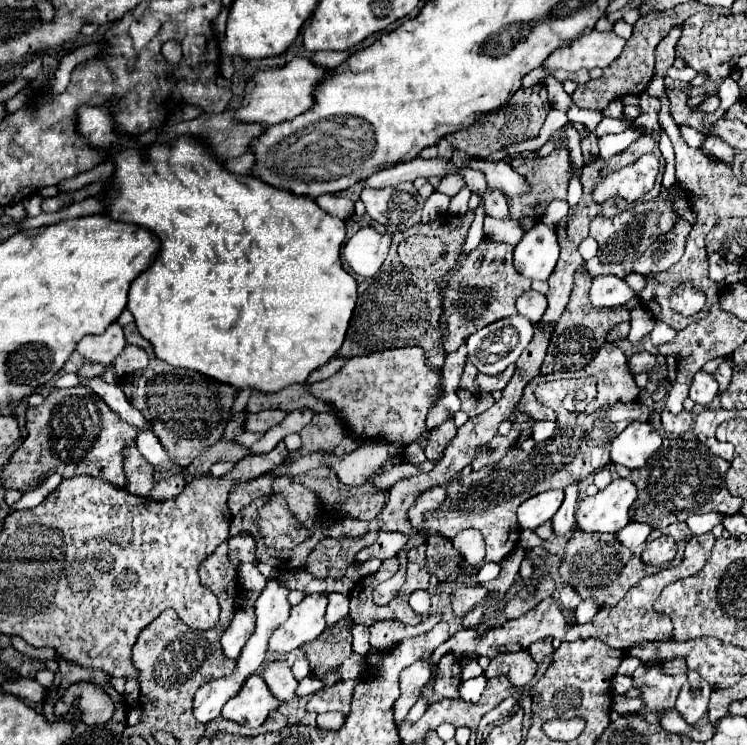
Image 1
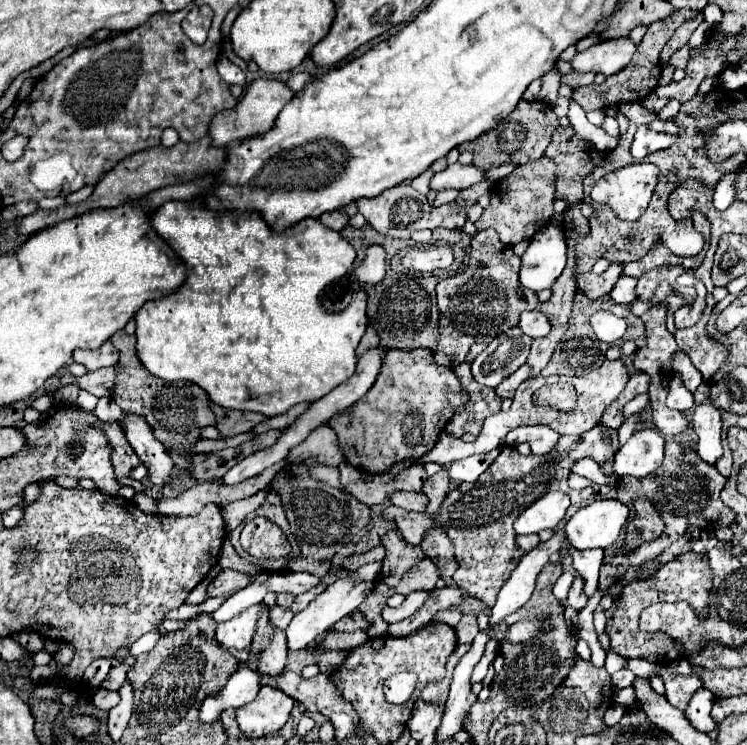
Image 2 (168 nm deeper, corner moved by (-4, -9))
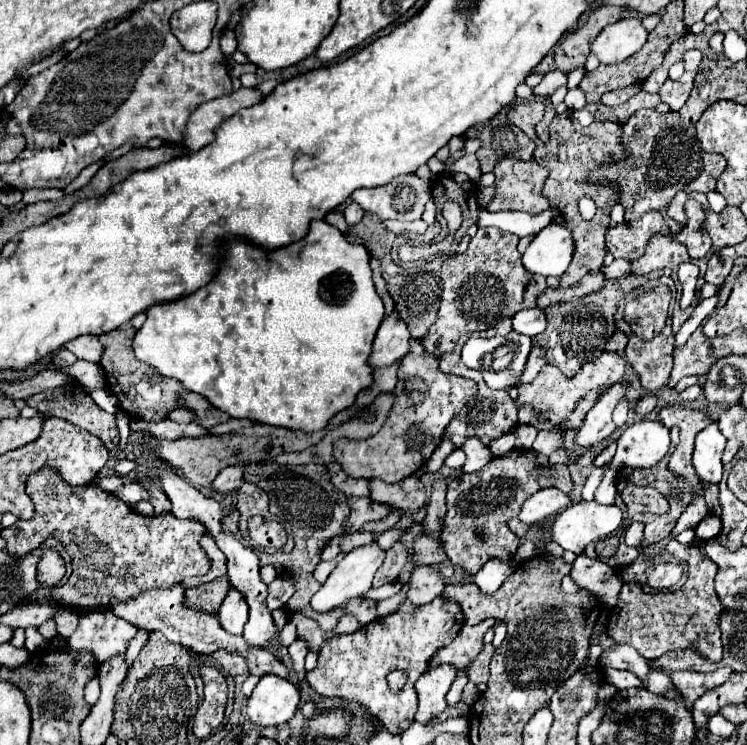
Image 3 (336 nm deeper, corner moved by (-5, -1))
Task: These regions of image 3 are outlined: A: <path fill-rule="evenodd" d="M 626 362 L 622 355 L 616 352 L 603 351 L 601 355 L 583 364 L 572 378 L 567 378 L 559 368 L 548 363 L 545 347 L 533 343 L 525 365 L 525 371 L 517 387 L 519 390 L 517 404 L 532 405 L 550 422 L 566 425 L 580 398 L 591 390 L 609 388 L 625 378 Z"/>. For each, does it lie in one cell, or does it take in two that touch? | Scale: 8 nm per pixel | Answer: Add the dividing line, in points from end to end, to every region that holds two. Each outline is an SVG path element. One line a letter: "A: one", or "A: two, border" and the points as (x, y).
A: two, border (548, 363), (531, 381), (519, 384)

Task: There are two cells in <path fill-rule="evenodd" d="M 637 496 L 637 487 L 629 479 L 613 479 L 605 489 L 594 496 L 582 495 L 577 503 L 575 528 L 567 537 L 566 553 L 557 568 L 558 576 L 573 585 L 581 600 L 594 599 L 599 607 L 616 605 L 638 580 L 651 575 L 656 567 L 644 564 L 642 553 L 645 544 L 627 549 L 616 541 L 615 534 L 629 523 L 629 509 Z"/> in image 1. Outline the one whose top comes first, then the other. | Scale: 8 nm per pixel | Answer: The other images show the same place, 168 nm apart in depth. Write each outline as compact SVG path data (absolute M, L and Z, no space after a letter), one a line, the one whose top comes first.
M613 479L594 496L582 495L577 503L575 528L584 533L616 534L629 523L629 509L637 496L637 487L629 479Z
M577 528L570 532L567 539L566 553L557 568L560 571L557 575L567 584L573 585L581 600L594 599L601 608L616 605L638 580L656 570L655 566L642 561L641 555L646 543L635 549L627 549L616 541L613 533L584 533Z

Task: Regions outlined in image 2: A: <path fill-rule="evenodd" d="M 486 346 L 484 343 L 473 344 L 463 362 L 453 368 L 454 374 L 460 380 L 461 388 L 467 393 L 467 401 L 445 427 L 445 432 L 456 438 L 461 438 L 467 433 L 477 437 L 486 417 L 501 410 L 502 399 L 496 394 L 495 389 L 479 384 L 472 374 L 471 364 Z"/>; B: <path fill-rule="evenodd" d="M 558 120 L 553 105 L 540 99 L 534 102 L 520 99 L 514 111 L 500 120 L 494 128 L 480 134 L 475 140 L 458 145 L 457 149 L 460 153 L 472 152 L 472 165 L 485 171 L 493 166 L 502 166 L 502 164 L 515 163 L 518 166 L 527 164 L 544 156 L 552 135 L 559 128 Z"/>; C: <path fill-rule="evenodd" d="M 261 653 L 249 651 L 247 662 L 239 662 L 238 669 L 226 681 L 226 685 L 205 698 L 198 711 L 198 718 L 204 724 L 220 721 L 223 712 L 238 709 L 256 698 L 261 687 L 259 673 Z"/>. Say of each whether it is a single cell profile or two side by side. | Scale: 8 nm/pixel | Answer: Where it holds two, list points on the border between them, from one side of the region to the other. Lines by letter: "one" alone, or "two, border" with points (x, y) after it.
A: one
B: one
C: one

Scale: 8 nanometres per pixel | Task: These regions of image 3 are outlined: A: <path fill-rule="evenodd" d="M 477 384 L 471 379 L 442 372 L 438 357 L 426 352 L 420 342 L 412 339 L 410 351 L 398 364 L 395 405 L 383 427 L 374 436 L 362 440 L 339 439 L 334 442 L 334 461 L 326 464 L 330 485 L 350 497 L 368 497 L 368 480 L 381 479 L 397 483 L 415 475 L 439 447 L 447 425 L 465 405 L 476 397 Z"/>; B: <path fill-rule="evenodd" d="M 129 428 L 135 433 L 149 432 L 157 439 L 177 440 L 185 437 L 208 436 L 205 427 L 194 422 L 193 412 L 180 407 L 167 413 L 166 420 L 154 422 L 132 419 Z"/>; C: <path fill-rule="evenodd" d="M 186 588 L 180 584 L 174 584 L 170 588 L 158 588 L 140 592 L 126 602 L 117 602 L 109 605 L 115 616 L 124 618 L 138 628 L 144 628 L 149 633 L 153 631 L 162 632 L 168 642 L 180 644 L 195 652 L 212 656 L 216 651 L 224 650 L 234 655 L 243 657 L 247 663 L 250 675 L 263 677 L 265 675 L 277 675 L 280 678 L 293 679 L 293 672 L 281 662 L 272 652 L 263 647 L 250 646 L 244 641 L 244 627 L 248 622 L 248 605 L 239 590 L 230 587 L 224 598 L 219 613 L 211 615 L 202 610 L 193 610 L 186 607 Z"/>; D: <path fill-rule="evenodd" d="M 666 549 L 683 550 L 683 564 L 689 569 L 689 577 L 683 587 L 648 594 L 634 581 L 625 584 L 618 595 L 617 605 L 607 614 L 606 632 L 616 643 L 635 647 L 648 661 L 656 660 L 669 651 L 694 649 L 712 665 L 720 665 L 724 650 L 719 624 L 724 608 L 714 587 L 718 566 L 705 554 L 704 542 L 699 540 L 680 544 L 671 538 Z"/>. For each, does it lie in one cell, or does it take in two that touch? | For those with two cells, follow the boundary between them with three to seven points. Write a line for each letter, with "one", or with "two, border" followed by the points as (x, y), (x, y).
A: two, border (333, 461), (348, 475), (367, 480)
B: two, border (166, 419), (173, 419), (179, 422), (193, 422)
C: two, border (216, 615), (217, 621), (225, 629), (233, 634), (242, 635)
D: one

